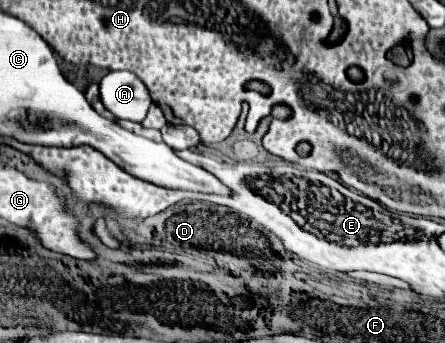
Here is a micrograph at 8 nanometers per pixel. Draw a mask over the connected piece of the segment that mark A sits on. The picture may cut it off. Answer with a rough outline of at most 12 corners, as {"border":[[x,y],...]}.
{"border":[[131,71],[101,83],[103,105],[119,119],[141,123],[151,105]]}

